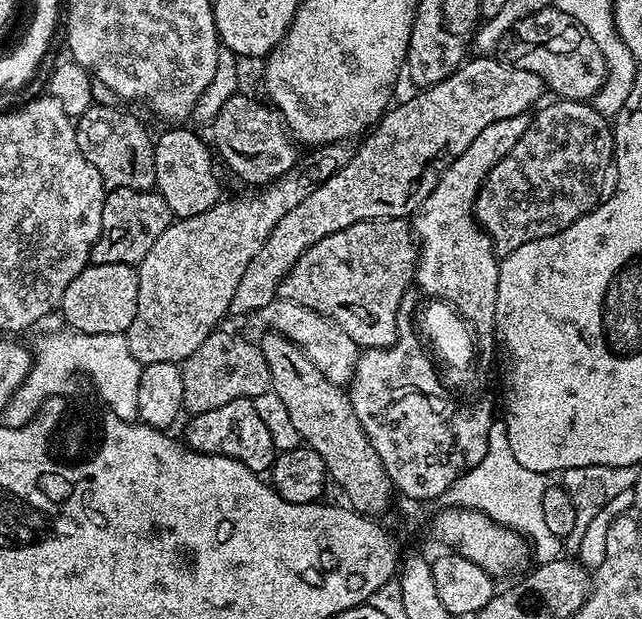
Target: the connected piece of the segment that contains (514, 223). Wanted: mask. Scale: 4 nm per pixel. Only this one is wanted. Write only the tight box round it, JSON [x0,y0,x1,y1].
[476,99,614,257]

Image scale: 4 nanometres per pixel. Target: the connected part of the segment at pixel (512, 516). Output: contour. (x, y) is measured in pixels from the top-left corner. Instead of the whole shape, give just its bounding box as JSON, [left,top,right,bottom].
[444,419,562,565]

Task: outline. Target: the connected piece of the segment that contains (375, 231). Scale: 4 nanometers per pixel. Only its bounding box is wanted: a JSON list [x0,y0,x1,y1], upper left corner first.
[278,219,418,349]

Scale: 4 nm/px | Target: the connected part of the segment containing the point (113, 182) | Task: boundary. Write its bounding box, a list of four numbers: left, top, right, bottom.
[75,103,156,192]

